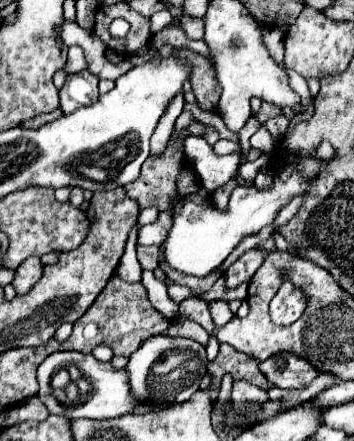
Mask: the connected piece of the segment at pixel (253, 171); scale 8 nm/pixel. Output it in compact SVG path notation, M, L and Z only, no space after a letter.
M261 153L259 158L257 158L255 161L248 161L246 163L241 164L238 169L239 174L244 180L254 181L259 170L263 165L265 165L268 158L268 155L266 155L265 153Z

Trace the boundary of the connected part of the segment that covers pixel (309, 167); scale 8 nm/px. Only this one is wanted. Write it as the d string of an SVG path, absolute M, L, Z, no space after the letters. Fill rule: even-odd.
M313 158L297 166L291 164L285 170L281 170L275 176L275 184L269 190L247 192L249 190L247 186L237 186L231 192L227 212L205 205L207 199L203 197L209 196L209 193L201 187L198 192L185 197L173 208L173 226L165 240L165 260L169 262L171 268L183 274L207 276L209 272L217 270L223 264L223 260L233 252L233 248L245 236L257 234L263 226L273 224L273 218L277 216L279 208L285 206L295 194L303 194L311 178L317 176L319 168L321 160Z

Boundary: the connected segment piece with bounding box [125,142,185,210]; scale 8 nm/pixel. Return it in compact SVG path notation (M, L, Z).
M169 142L159 158L147 158L135 182L127 184L127 194L139 202L141 208L157 204L159 210L173 206L171 196L177 192L177 176L185 164L185 154L179 144Z

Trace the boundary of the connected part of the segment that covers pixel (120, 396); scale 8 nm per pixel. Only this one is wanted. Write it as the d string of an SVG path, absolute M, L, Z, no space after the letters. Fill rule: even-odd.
M55 352L51 354L47 360L41 362L39 370L37 370L37 380L39 380L39 398L43 402L47 402L47 398L51 396L51 376L63 368L63 364L75 364L81 374L91 382L93 390L89 392L89 400L87 400L87 410L83 412L83 418L91 418L91 420L107 420L107 418L119 418L125 414L143 414L153 410L151 402L135 398L129 394L129 374L125 368L115 370L111 362L99 362L93 354L83 354L83 352ZM95 404L95 406L93 406Z

